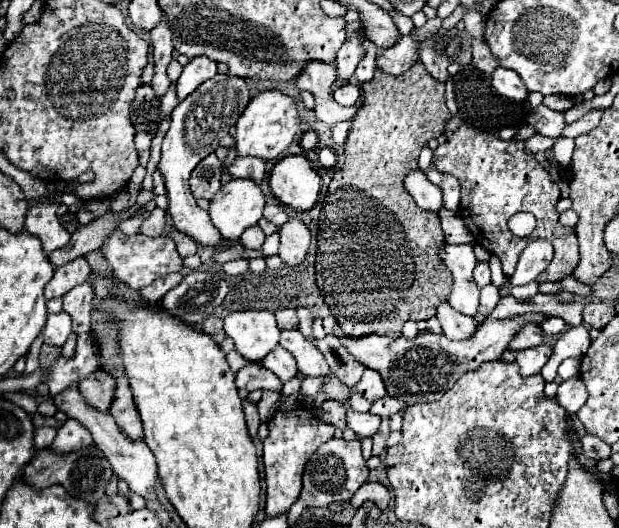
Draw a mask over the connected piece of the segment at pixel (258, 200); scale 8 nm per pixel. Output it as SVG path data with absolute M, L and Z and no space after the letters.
M229 180L209 202L207 212L211 224L223 234L223 238L239 240L239 236L263 216L265 196L255 182Z

